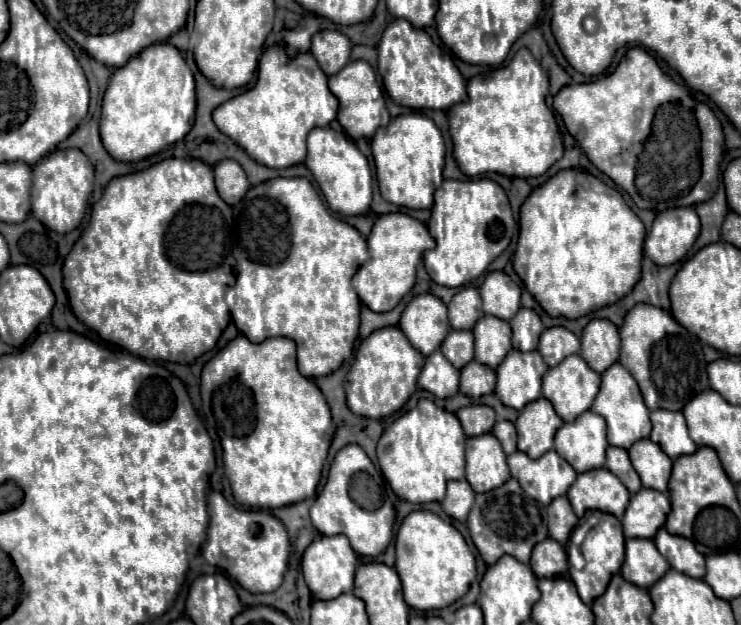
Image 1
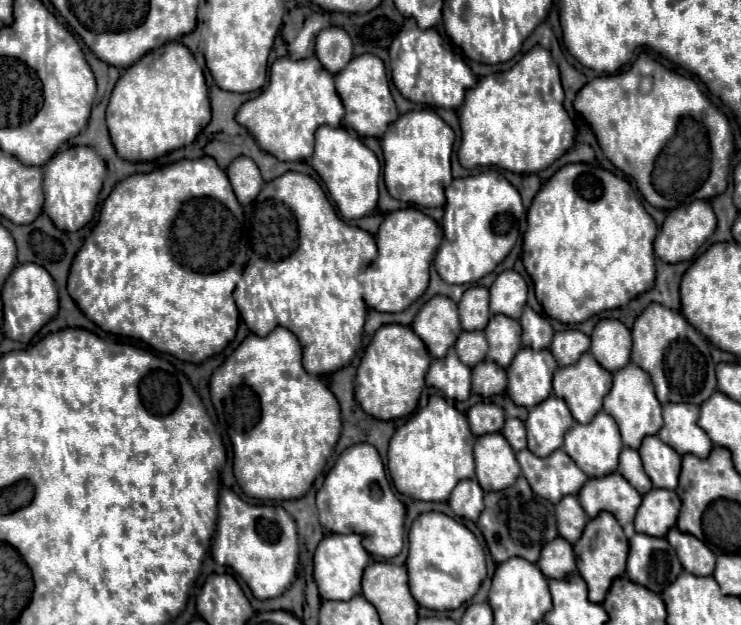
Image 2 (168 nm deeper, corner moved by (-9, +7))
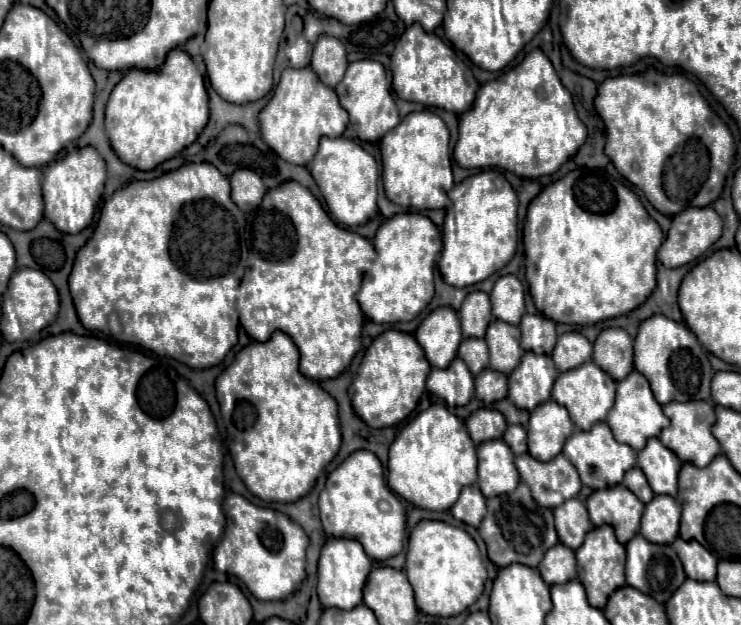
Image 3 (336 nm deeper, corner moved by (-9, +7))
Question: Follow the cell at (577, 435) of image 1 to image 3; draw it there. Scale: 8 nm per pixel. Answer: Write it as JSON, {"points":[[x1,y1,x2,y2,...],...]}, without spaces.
{"points":[[598,421,590,431,574,431,564,443,562,453,572,461,572,465,576,465,582,483,590,489,606,489,608,485,622,483,624,473,636,465,636,453,628,445,618,443,604,421]]}

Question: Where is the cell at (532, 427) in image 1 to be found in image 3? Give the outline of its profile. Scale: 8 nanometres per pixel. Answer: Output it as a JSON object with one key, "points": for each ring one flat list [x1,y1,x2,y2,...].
{"points":[[546,401,538,405,528,423,528,453,538,461,548,461,562,451,566,437,574,431,574,423,568,411,556,401]]}

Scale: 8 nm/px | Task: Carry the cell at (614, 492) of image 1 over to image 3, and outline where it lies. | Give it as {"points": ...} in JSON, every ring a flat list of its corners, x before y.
{"points":[[614,485,608,489,592,491,592,495,586,499,586,509,590,513,590,519,596,527,600,525,612,525,616,531,616,537,620,543,628,543,628,537,634,537,640,527,640,517,644,511,644,503,624,485]]}

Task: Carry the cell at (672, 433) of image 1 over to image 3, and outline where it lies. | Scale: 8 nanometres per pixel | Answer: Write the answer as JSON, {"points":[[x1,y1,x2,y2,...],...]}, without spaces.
{"points":[[672,401,664,405,664,415,670,419,670,427,660,433,660,441,664,441,664,445,668,445,668,449,680,457,680,461,692,461,696,467,704,467,720,453,720,445,710,431,714,423,714,407,710,401]]}

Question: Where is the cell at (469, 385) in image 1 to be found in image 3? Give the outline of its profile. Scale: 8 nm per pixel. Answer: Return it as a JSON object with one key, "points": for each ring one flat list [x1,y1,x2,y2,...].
{"points":[[484,369,480,375,476,375,476,397,486,405,504,399,506,393,508,393,508,379,504,373]]}

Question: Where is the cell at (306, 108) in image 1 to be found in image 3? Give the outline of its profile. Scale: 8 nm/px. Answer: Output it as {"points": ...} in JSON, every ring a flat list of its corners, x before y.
{"points":[[312,67,284,69,272,99,258,115,260,135,264,143,284,161,308,165,318,149,320,137,340,137,348,125,348,113,340,109,332,87,324,85]]}

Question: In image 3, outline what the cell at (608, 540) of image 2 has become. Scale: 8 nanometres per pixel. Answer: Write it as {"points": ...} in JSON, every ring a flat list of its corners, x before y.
{"points":[[610,525,596,527,596,529,586,533,584,545,576,551,576,559,578,559,578,579,586,587,590,605,596,607,596,609,604,609,608,597,620,585,626,583,626,579,624,579,624,561,626,561,624,545,616,539,614,529]]}

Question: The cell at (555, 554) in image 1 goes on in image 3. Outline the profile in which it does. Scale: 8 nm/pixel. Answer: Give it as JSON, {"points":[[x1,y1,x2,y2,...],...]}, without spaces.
{"points":[[556,543,552,549,548,549,548,553,544,553,538,571,548,585,566,583,576,577,576,555,566,545]]}

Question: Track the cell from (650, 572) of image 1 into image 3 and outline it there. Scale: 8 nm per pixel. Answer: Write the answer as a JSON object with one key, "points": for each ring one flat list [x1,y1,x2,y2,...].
{"points":[[636,533,626,543,626,553,628,553,628,561,626,561,626,583,632,585,634,589,642,591,642,593,648,593,650,597,656,597,656,601,660,601,660,603,668,601,668,597,672,597,672,593,686,579,686,573,682,569,682,563,678,559,676,551,670,545,650,543,640,533]]}

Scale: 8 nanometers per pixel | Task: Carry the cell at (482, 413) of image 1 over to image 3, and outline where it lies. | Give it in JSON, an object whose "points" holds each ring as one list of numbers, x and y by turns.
{"points":[[482,407,466,419,466,427,468,427,472,441,476,445,480,445,480,441,490,441,490,439,502,437,502,433,506,429,506,419,500,411]]}

